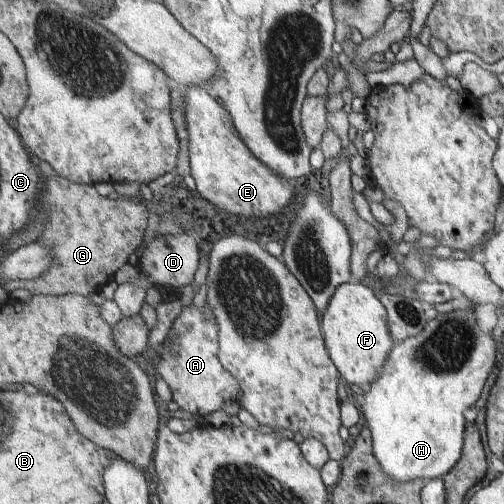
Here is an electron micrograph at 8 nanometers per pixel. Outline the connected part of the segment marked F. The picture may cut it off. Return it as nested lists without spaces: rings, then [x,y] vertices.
[[[368,281],[342,284],[321,315],[330,357],[347,384],[373,384],[382,374],[395,341],[390,337],[386,307]]]

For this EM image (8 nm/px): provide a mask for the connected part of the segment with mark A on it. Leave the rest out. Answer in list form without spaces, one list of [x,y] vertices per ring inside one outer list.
[[[207,302],[201,308],[191,304],[176,318],[171,338],[165,342],[167,348],[155,362],[155,372],[169,385],[173,400],[193,417],[204,419],[217,410],[221,411],[227,400],[240,404],[240,382],[220,359],[219,331],[216,314]]]

